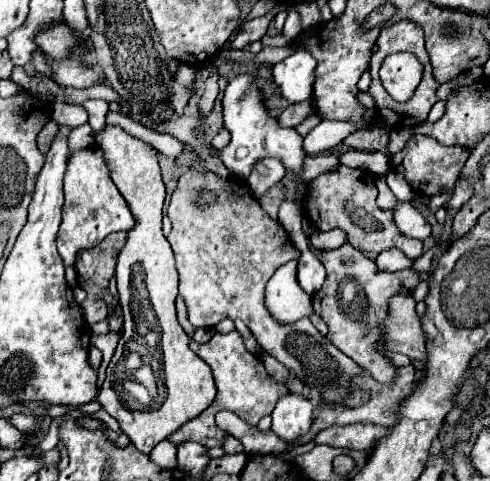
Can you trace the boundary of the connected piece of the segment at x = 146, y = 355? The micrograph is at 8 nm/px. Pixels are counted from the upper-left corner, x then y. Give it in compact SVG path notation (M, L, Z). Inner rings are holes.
M105 126L105 130L95 136L95 142L103 148L111 178L135 218L135 226L129 230L119 254L115 274L119 306L123 310L123 334L107 366L107 376L97 400L103 410L119 420L121 430L131 438L133 446L149 454L159 442L167 440L177 426L197 418L213 402L215 382L209 366L189 348L189 336L177 322L175 298L179 276L171 246L161 230L165 184L161 180L157 154L151 146L117 126ZM131 354L141 356L139 368L129 368Z

